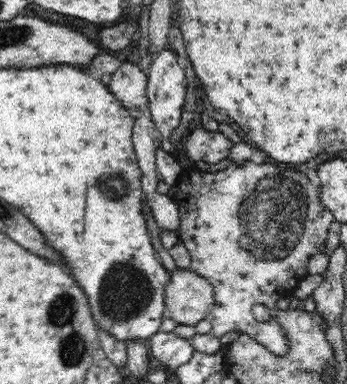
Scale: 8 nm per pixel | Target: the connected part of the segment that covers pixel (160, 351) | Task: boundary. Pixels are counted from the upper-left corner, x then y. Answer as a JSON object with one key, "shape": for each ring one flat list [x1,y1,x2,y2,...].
{"shape":[[158,331,148,339,150,349,158,361,166,367,177,368,190,361,196,348,191,340,180,337,177,333]]}

